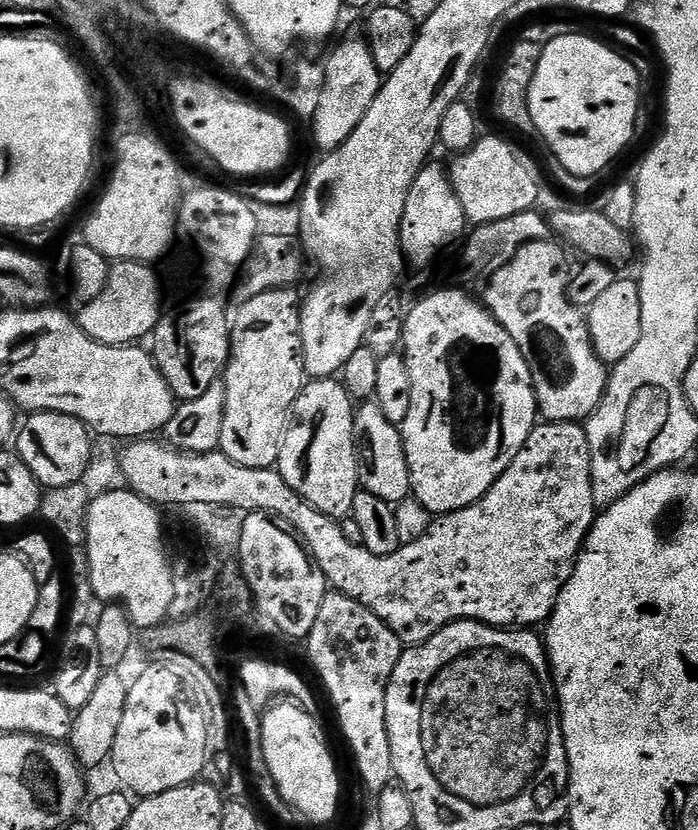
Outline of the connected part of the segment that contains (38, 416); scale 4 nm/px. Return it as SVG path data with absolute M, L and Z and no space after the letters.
M34 412L27 417L28 421L23 421L18 432L18 444L20 448L18 454L30 466L34 478L45 489L51 490L70 486L74 482L82 480L86 474L87 464L94 457L94 436L87 424L82 423L77 416L68 416L65 412Z

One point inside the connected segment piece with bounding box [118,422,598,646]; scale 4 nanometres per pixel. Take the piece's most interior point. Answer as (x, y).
(503, 561)

